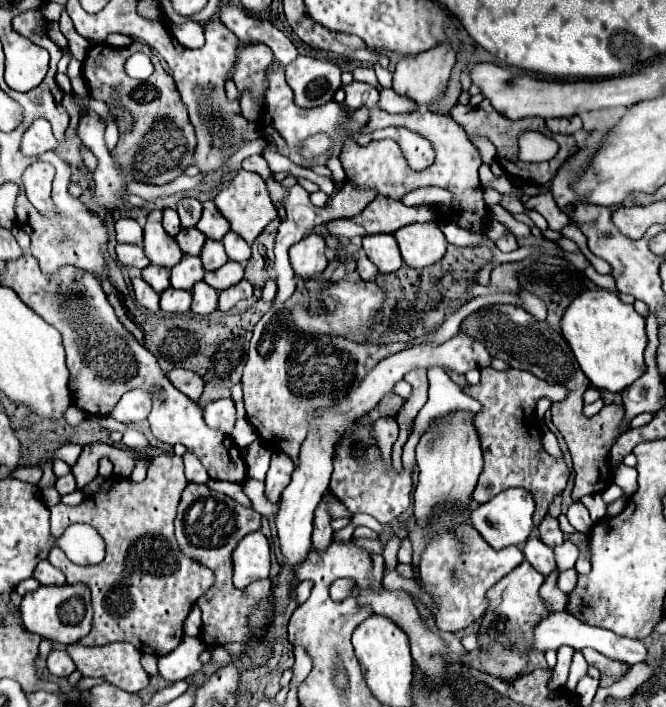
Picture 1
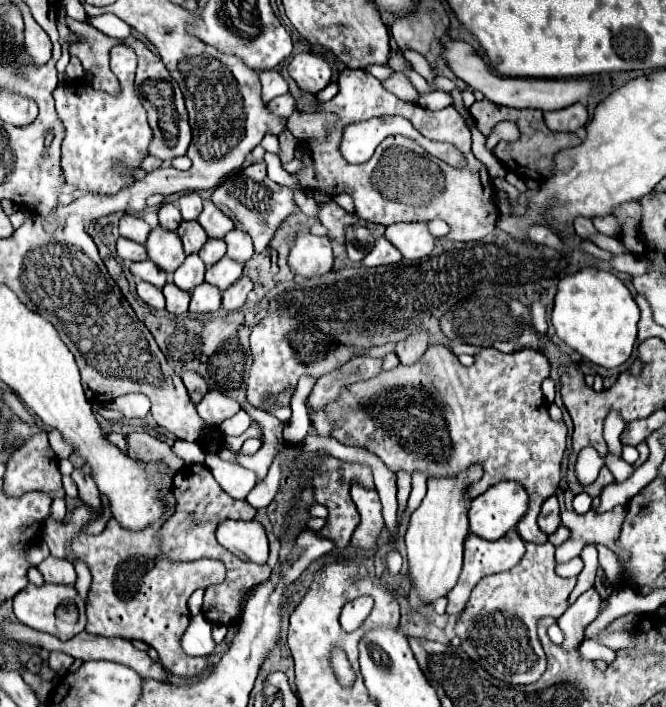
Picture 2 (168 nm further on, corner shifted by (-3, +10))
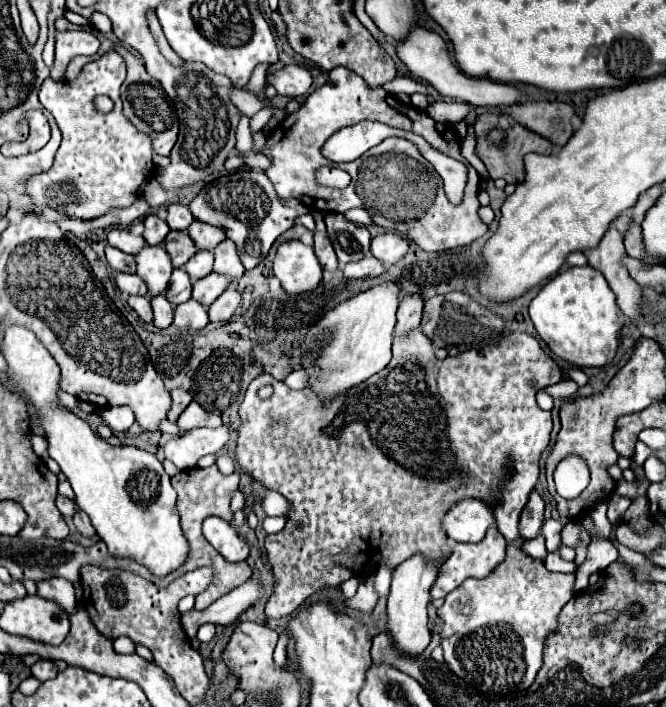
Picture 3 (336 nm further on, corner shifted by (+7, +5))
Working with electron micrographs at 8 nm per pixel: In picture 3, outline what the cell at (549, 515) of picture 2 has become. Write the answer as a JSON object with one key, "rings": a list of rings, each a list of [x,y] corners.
{"rings":[[[533,490],[529,496],[529,502],[525,506],[525,510],[521,512],[521,522],[519,522],[519,532],[529,540],[539,536],[541,532],[541,522],[545,522],[543,518],[545,512],[545,502],[543,498]]]}

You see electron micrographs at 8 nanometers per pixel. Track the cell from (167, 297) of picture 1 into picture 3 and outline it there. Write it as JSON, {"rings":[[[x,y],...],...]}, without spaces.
{"rings":[[[163,294],[153,296],[151,298],[151,306],[153,306],[153,314],[155,314],[153,324],[157,328],[167,328],[167,326],[173,324],[173,306]]]}

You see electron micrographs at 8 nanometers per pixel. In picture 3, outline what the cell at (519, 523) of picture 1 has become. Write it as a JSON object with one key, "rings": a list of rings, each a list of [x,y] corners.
{"rings":[[[481,500],[459,502],[441,522],[447,536],[455,542],[481,542],[493,524],[493,510]]]}

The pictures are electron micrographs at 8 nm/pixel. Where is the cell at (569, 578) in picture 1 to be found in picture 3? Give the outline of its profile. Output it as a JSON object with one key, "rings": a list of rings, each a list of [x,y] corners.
{"rings":[[[547,554],[545,566],[547,566],[549,572],[575,572],[577,570],[577,564],[575,562],[563,560],[559,554]]]}

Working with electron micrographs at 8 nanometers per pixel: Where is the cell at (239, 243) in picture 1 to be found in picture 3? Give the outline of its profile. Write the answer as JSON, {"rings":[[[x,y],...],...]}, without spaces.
{"rings":[[[225,238],[221,244],[217,244],[217,248],[213,250],[213,254],[215,254],[215,266],[213,266],[215,272],[225,274],[229,278],[243,276],[245,268],[243,268],[243,264],[239,260],[237,248],[233,246],[233,240]]]}

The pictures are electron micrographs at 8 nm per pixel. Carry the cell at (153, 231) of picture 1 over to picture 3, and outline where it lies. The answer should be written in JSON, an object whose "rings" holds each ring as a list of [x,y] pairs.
{"rings":[[[161,244],[157,246],[145,246],[137,256],[137,274],[145,280],[145,284],[149,286],[149,292],[153,296],[161,294],[171,278],[173,266],[169,262],[169,254],[165,254],[165,248]]]}

